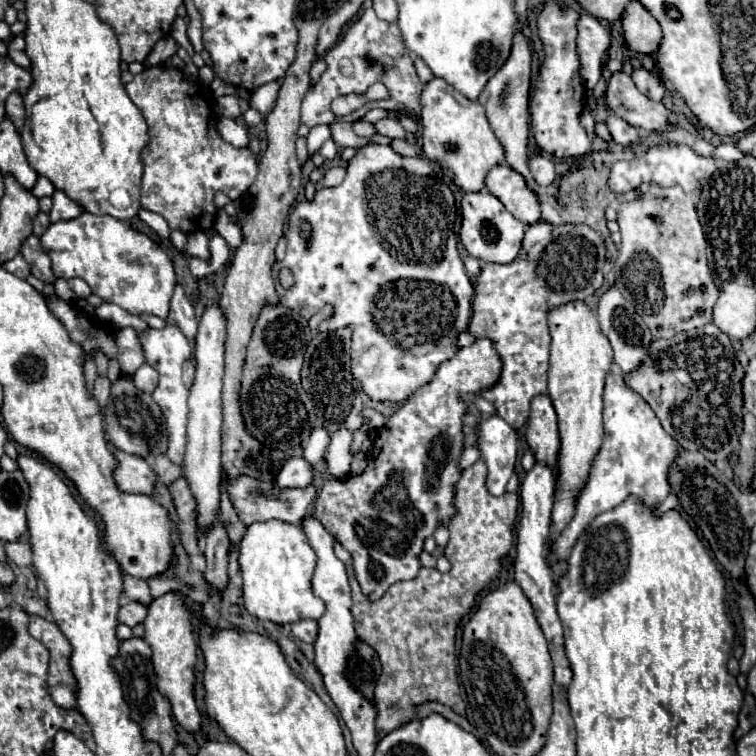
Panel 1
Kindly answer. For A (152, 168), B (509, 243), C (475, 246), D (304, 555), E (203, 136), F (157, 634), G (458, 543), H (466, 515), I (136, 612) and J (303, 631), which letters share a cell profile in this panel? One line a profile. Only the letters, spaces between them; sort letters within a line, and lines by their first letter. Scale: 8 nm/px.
A E
B C
D
F
G H
I
J

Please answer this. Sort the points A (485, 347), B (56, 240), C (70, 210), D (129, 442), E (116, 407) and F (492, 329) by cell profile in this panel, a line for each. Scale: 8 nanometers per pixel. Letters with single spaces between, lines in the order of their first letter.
A
B
C
D E
F

